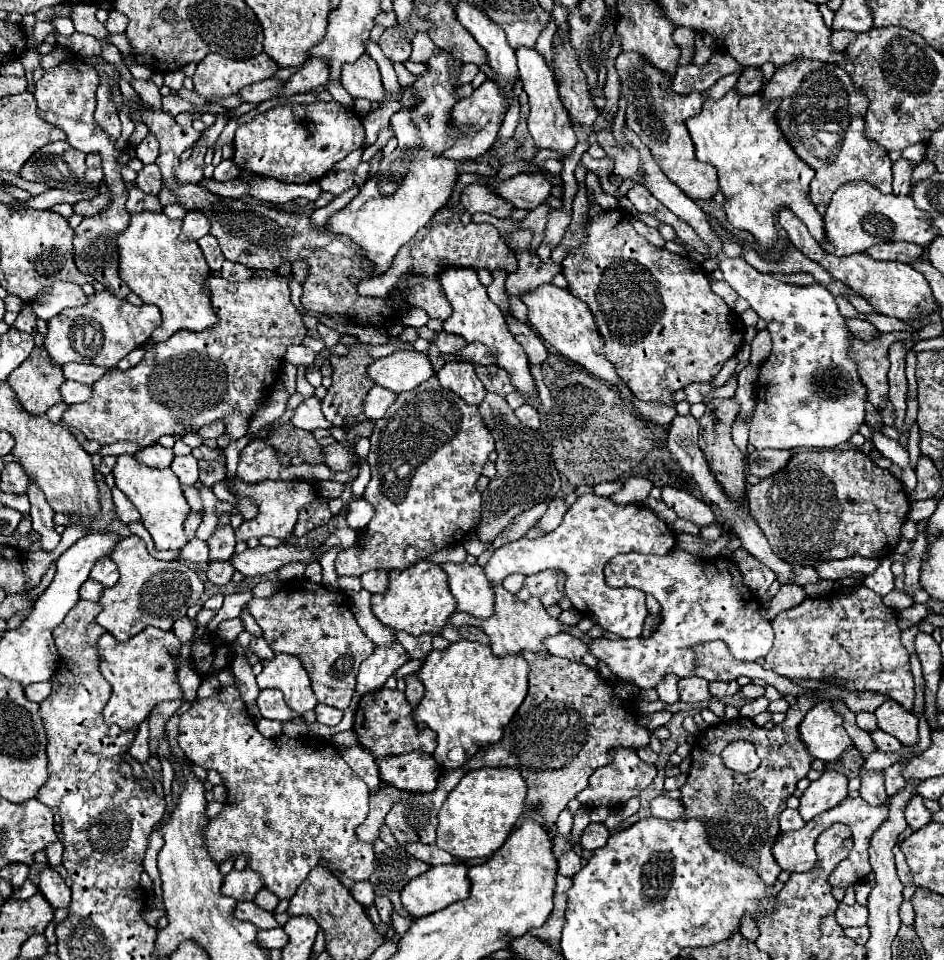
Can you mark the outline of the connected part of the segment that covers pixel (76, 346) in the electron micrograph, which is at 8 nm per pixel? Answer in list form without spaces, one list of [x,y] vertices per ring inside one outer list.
[[[109,291],[93,293],[89,303],[77,309],[65,309],[49,321],[49,333],[45,335],[45,349],[55,365],[65,363],[91,363],[99,367],[115,367],[127,353],[143,347],[151,333],[161,325],[161,313],[157,305],[135,307],[125,299],[117,299]]]

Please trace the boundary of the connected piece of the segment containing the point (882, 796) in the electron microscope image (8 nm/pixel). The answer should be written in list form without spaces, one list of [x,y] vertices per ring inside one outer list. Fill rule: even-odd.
[[[861,771],[861,791],[859,793],[871,805],[885,805],[887,793],[885,793],[885,787],[883,787],[881,771],[873,771],[873,773]]]

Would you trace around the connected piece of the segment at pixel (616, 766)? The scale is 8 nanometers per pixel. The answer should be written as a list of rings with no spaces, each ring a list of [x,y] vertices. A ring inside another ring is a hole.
[[[615,749],[611,755],[613,755],[613,763],[595,769],[595,773],[593,773],[591,779],[589,779],[589,787],[583,789],[583,791],[577,795],[577,799],[579,799],[585,807],[589,807],[589,809],[601,807],[601,805],[611,809],[611,807],[619,807],[619,805],[627,803],[631,797],[639,795],[645,787],[649,787],[651,781],[653,781],[653,777],[655,777],[655,773],[657,773],[655,765],[643,763],[633,749],[629,749],[629,751],[627,751],[627,749]]]

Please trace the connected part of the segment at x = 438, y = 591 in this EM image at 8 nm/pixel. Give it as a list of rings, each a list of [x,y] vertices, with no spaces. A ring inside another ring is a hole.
[[[419,561],[405,571],[389,571],[389,589],[371,597],[371,611],[383,625],[419,637],[423,633],[441,633],[447,619],[455,613],[455,599],[447,587],[445,571],[437,563]]]

